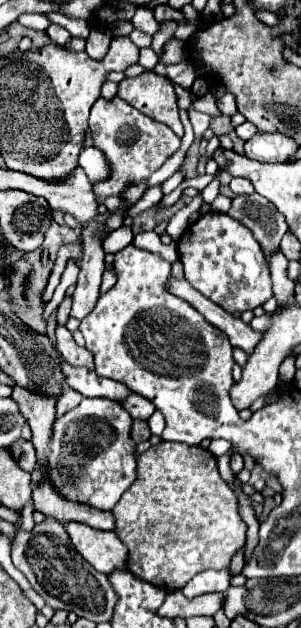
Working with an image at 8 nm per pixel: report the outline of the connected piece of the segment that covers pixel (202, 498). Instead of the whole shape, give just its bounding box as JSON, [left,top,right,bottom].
[115,441,247,591]

